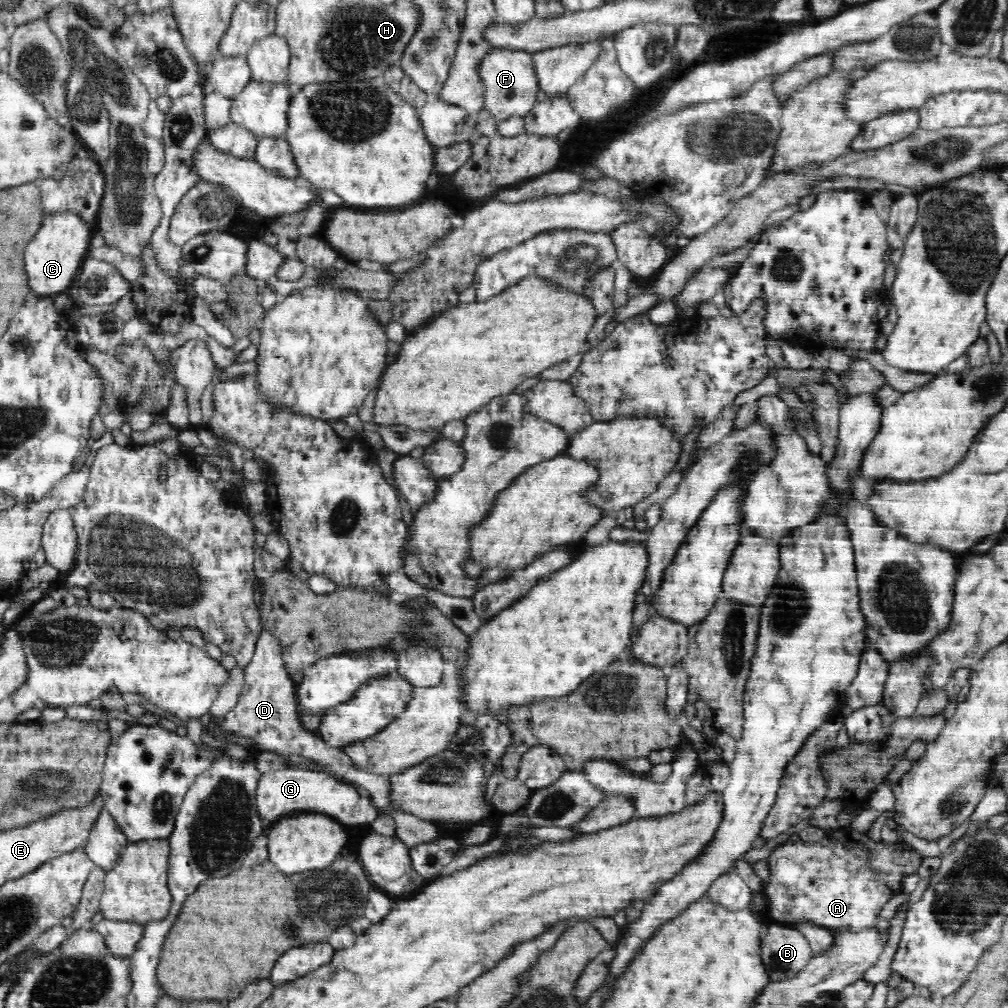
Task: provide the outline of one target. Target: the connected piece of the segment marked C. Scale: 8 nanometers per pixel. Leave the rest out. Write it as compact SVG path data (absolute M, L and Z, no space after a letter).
M57 209L45 212L37 234L29 243L28 248L25 248L29 283L39 296L52 299L59 293L73 290L81 266L91 247L90 230L92 227L76 209Z

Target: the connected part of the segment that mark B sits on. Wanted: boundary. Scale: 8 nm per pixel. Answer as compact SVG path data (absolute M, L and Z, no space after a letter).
M772 923L763 936L763 961L774 982L794 979L818 955L798 928Z

